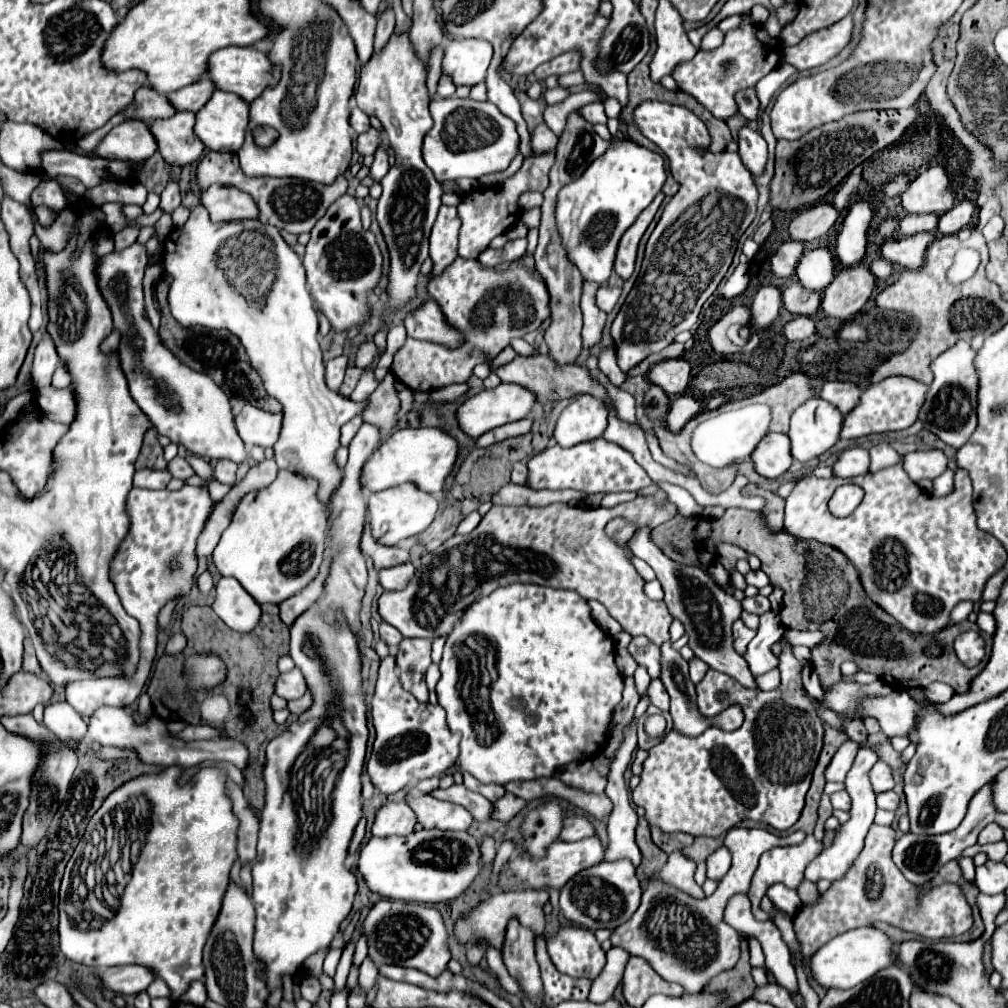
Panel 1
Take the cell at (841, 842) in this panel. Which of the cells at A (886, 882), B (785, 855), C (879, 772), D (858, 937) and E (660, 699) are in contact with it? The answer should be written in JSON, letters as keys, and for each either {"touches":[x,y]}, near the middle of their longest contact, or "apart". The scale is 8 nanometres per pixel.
{"A":{"touches":[856,858]},"B":{"touches":[810,862]},"C":{"touches":[869,778]},"D":"apart","E":"apart"}

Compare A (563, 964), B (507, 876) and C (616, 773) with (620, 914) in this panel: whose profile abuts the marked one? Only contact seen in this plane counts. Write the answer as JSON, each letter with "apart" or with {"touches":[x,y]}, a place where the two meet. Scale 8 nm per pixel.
{"A":{"touches":[580,925]},"B":{"touches":[581,870]},"C":{"touches":[622,858]}}

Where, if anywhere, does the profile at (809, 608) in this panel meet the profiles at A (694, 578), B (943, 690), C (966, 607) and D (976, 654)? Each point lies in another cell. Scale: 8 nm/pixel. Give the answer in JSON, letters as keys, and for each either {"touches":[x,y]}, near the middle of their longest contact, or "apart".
{"A":{"touches":[671,558]},"B":{"touches":[943,682]},"C":{"touches":[959,622]},"D":{"touches":[956,654]}}

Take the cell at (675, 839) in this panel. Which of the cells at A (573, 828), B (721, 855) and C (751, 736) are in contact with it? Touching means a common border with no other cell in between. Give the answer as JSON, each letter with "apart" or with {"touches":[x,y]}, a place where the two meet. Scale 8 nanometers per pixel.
{"A":"apart","B":"apart","C":{"touches":[673,832]}}

